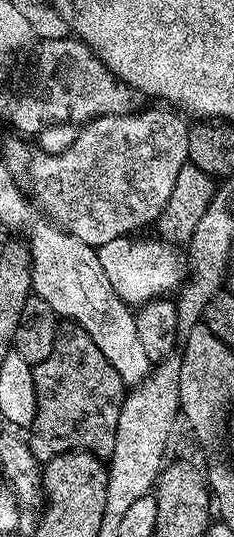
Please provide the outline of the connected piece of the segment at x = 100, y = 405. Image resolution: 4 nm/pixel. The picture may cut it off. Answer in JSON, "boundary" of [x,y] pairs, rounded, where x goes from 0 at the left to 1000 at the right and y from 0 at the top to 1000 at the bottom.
{"boundary":[[[316,620],[239,628],[226,655],[141,683],[158,767],[124,801],[124,829],[132,847],[175,864],[316,838],[359,838],[457,857],[483,827],[500,827],[500,782],[534,739],[526,709],[500,700],[500,685],[449,670],[380,624]]]}

